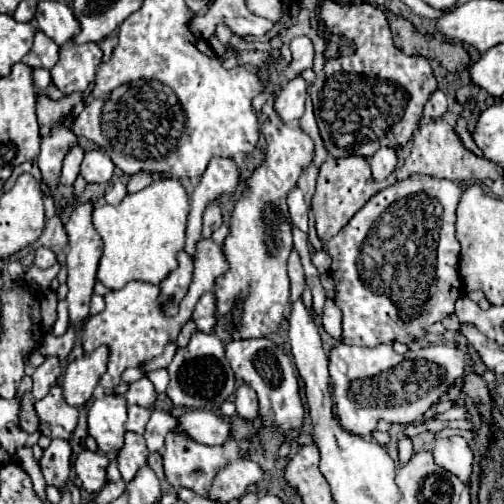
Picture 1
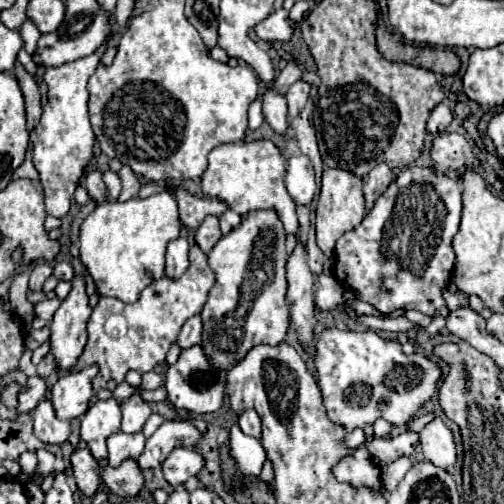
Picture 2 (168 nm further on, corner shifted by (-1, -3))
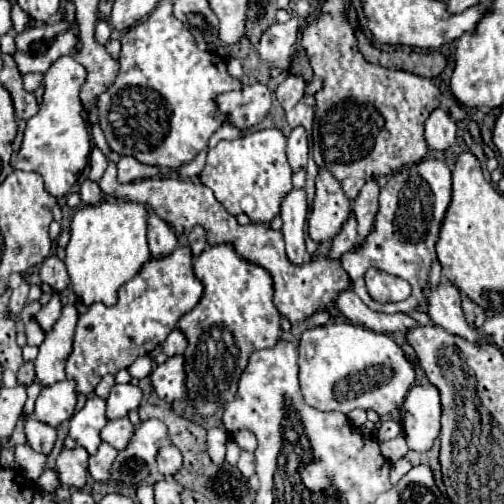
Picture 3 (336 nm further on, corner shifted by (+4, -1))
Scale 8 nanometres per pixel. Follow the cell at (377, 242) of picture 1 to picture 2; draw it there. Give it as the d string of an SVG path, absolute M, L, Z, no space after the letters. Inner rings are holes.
M408 166L402 170L376 200L360 226L338 238L336 280L352 288L360 300L372 304L380 312L404 308L434 314L446 306L442 290L454 268L452 238L460 224L460 194L460 182L444 172L422 166Z

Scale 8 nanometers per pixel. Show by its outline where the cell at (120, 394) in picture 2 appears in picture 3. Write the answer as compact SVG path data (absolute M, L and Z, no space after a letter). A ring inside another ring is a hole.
M107 374L107 376L103 376L103 380L101 380L101 382L99 382L99 386L95 388L95 392L97 392L97 396L99 396L99 398L107 398L113 386L115 386L115 378L113 378L111 374Z

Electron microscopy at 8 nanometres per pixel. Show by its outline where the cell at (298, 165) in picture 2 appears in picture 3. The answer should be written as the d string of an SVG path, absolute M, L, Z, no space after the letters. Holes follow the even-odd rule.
M301 126L293 128L287 140L287 160L293 172L299 172L307 166L307 134Z

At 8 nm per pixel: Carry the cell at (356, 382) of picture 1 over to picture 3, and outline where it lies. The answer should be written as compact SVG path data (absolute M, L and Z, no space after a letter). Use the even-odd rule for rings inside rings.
M327 322L303 332L299 340L299 380L305 402L323 412L343 412L349 414L355 408L375 410L379 416L387 416L403 406L407 392L415 386L415 364L405 356L405 352L387 334L373 332L365 326L355 324L335 324Z

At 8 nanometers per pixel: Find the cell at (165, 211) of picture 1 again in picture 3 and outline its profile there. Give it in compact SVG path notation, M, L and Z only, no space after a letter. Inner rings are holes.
M105 200L97 206L79 208L71 224L71 240L65 248L67 272L71 278L73 292L91 306L103 302L113 306L117 302L119 288L135 278L143 264L151 260L151 250L147 246L147 206L139 202Z

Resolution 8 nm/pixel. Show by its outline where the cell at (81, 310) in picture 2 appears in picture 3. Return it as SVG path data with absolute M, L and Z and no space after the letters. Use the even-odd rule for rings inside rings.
M65 304L61 310L61 318L53 324L51 332L45 334L45 340L39 346L39 356L35 360L37 380L41 384L49 386L65 378L65 364L73 348L77 318L79 318L79 312L75 304Z

